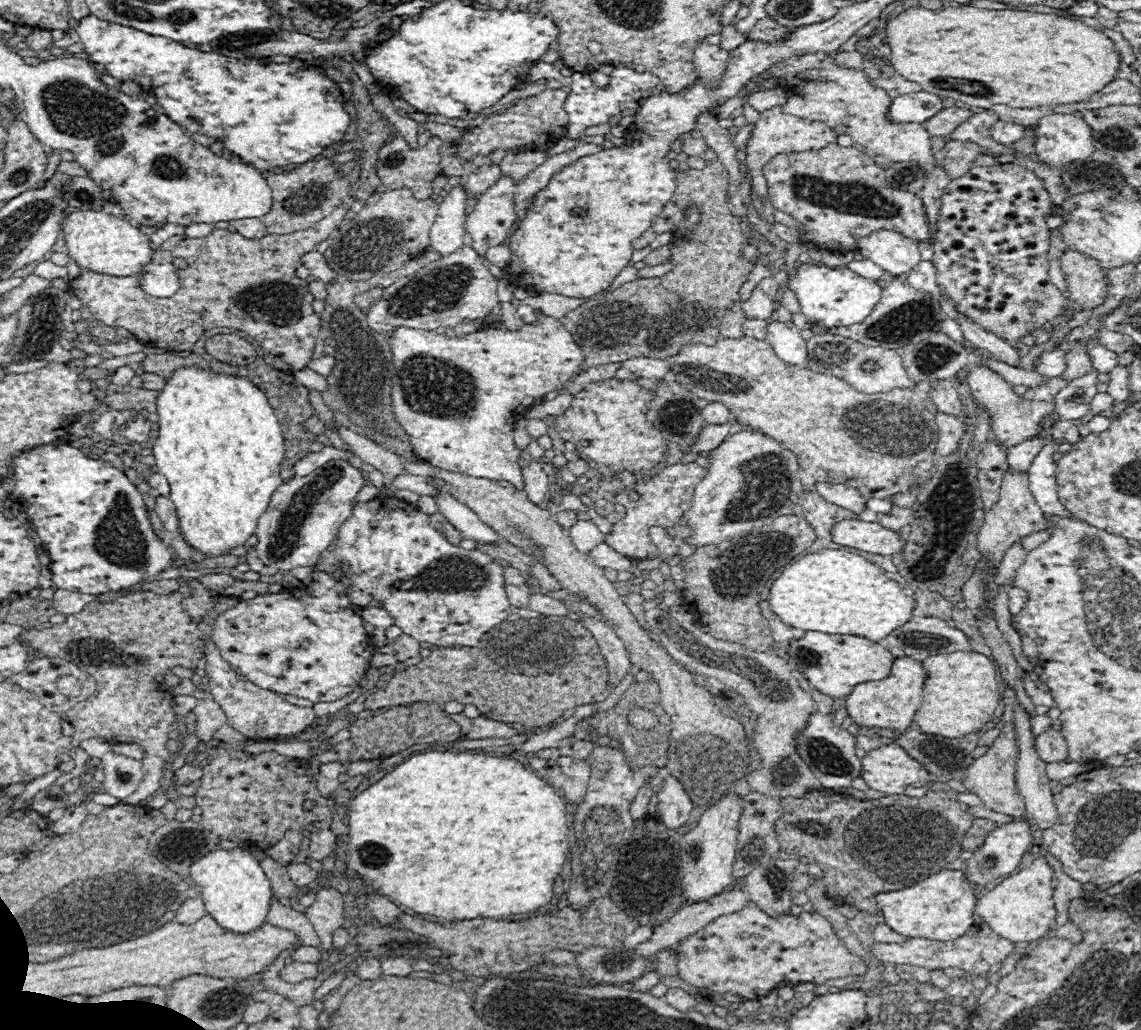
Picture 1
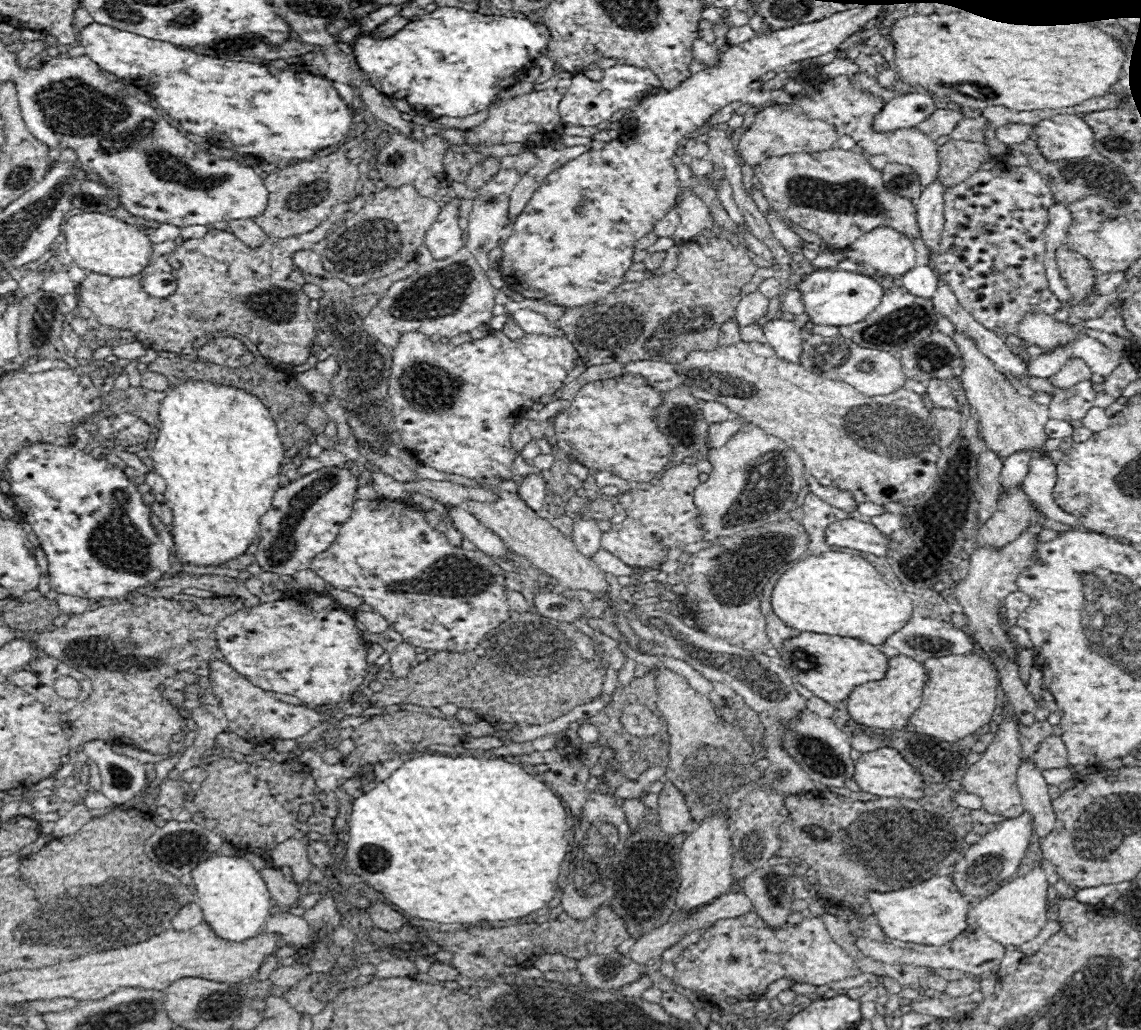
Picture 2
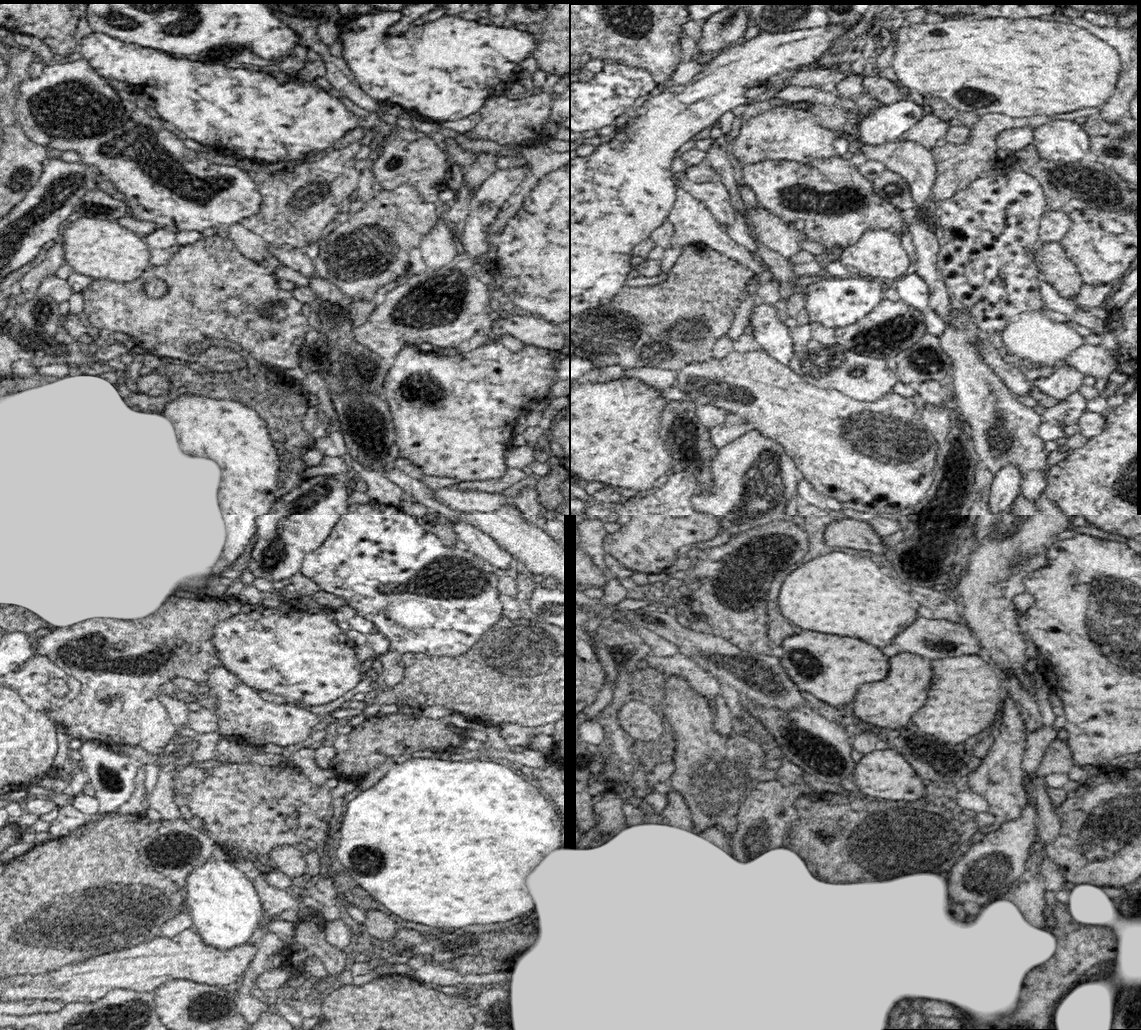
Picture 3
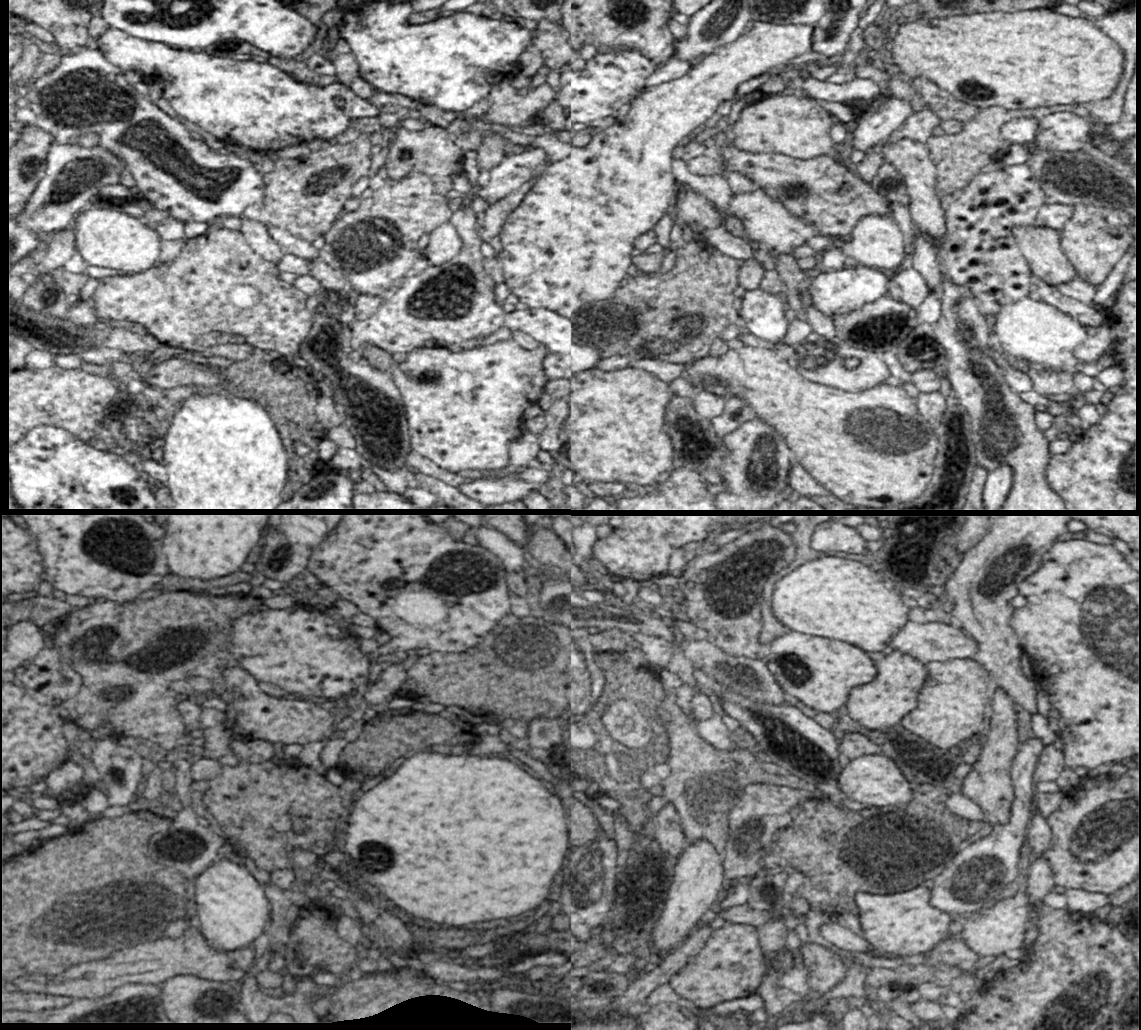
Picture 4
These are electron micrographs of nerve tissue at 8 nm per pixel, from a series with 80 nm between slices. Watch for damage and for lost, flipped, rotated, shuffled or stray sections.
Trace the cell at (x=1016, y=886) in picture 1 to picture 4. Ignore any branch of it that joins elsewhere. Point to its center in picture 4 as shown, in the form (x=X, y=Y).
(x=993, y=932)

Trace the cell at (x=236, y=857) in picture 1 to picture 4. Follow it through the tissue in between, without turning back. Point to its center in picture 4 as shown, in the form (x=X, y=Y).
(x=232, y=910)

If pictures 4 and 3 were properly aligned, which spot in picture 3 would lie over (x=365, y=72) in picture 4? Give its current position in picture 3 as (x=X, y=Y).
(x=355, y=83)

